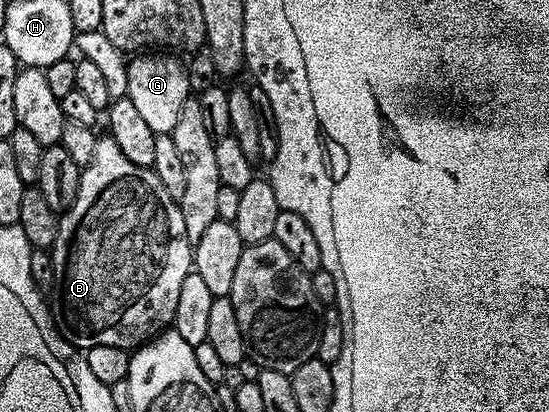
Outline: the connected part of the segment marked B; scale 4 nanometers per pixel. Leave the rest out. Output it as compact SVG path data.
M109 136L99 137L92 160L82 167L76 200L59 217L52 257L54 325L73 346L83 351L96 344L112 344L112 348L133 351L157 338L173 323L184 276L192 273L192 243L184 232L181 205L168 196L154 169L132 164Z

